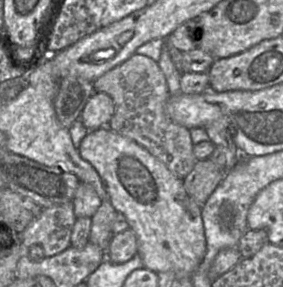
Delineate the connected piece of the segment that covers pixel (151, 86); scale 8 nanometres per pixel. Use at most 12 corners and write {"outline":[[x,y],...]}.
{"outline":[[135,53],[95,80],[108,127],[184,180],[190,130],[166,113],[158,63]]}

